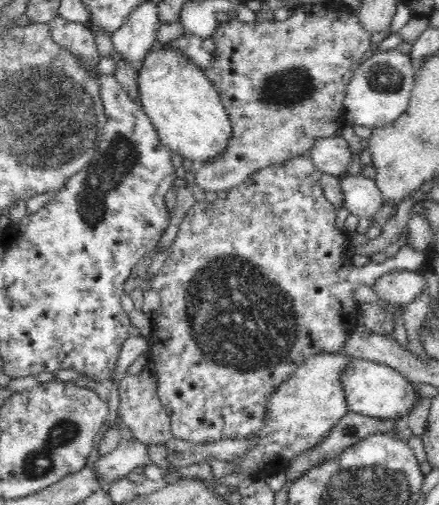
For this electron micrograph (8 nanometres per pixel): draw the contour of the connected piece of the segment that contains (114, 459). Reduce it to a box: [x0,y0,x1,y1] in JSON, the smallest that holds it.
[91,437,149,489]

